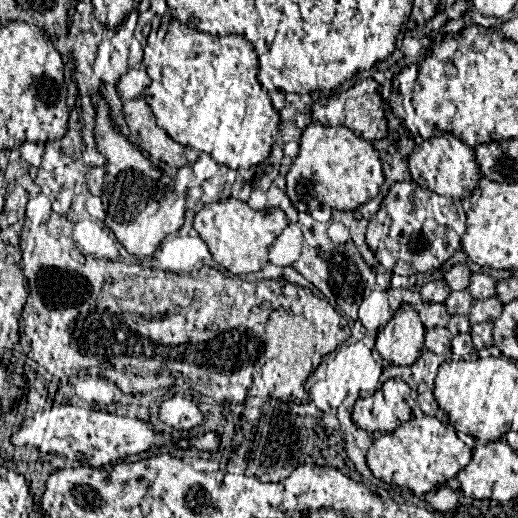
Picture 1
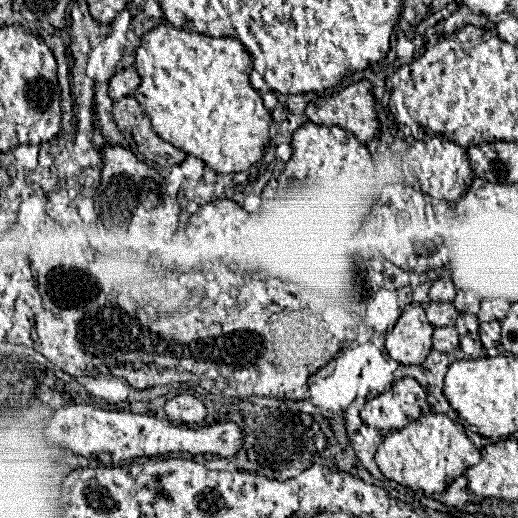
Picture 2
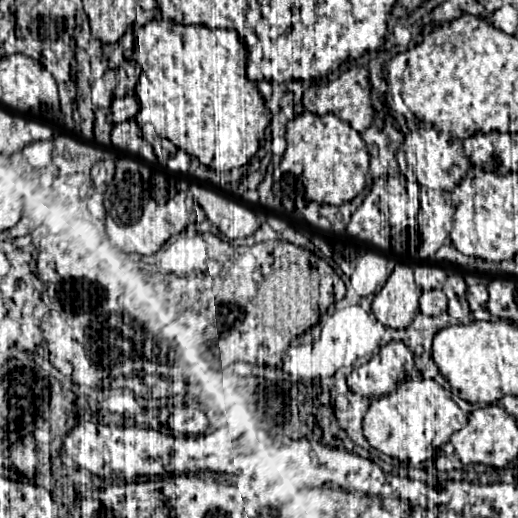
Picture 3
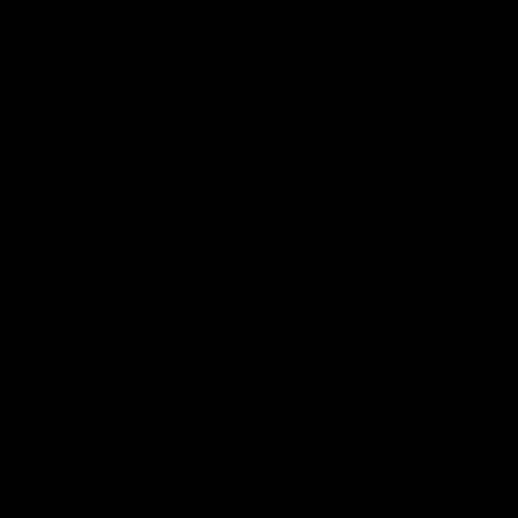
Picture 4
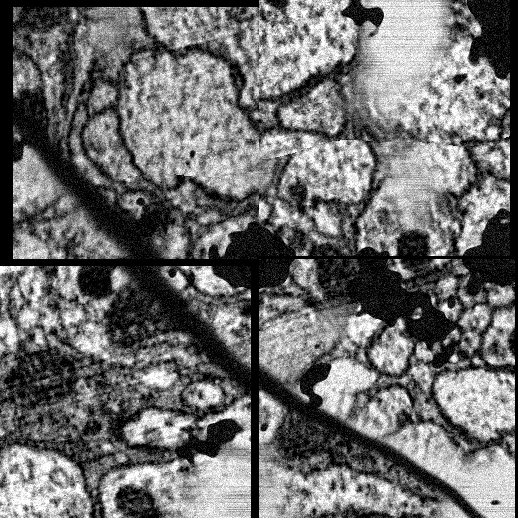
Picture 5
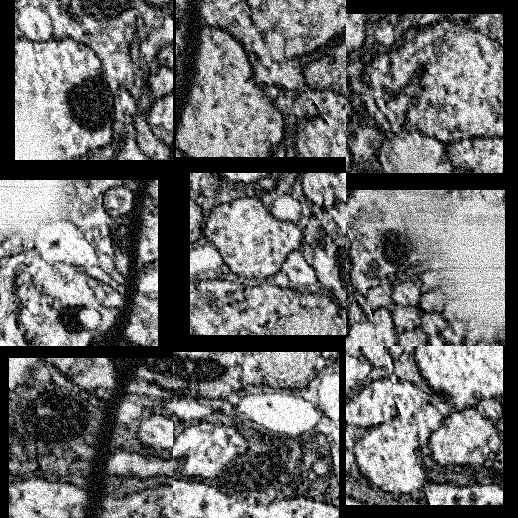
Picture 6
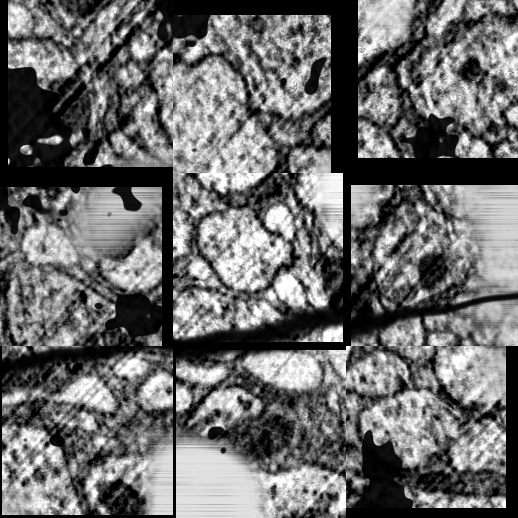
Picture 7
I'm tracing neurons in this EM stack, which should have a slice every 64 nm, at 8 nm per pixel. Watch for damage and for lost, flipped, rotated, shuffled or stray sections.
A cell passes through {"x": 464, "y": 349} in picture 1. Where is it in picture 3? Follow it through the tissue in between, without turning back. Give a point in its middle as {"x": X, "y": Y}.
{"x": 456, "y": 309}

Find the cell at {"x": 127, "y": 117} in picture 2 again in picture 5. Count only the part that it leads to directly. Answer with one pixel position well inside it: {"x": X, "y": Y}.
{"x": 101, "y": 135}

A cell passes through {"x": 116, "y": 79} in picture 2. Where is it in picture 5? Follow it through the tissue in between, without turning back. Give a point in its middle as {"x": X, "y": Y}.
{"x": 103, "y": 94}

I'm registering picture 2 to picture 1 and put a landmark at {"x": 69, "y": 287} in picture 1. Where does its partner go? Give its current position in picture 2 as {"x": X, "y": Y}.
{"x": 77, "y": 286}

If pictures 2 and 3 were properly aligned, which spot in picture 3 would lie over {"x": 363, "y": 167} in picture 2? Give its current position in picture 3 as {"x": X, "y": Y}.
{"x": 357, "y": 160}

